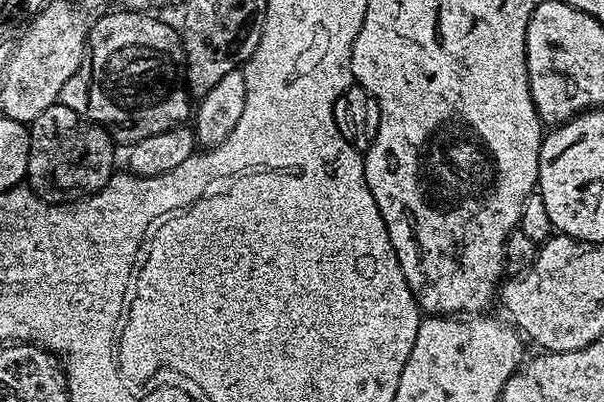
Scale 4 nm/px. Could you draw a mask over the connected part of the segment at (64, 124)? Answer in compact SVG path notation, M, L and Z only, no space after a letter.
M60 101L53 103L47 109L43 109L43 113L39 113L39 117L31 125L29 140L31 141L31 153L29 154L27 183L34 195L46 199L49 203L71 203L75 199L84 199L86 195L94 195L96 191L102 191L109 184L109 178L115 174L115 167L113 167L113 147L115 148L115 143L114 140L109 138L108 131L95 123L89 122L82 112L67 109Z

